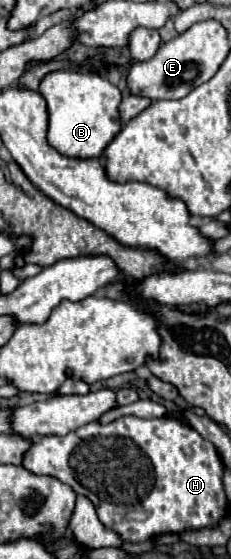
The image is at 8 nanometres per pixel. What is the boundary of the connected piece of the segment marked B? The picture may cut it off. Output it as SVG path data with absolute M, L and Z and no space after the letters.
M53 71L41 79L39 93L47 101L49 111L47 133L49 145L67 157L79 159L103 157L105 147L113 141L113 137L121 129L117 113L121 103L121 91L99 73Z

